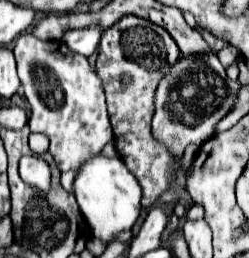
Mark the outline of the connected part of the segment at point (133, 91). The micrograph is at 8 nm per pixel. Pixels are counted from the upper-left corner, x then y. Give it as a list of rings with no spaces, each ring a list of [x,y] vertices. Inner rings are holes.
[[[122,17],[118,23],[114,23],[114,27],[106,29],[100,39],[96,73],[104,83],[118,157],[142,187],[142,207],[152,207],[160,195],[164,195],[176,183],[170,173],[174,157],[164,143],[154,139],[150,123],[158,83],[178,61],[180,49],[168,31],[142,17]],[[124,75],[130,77],[128,83],[122,83]]]

